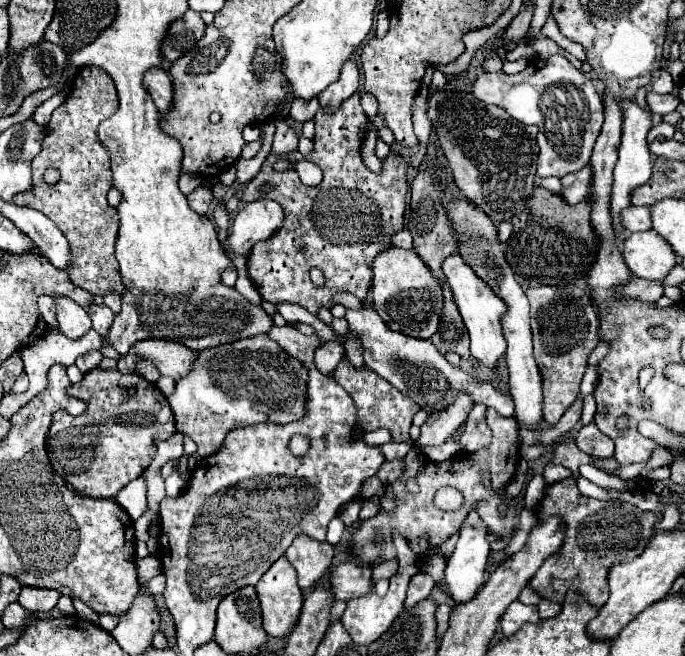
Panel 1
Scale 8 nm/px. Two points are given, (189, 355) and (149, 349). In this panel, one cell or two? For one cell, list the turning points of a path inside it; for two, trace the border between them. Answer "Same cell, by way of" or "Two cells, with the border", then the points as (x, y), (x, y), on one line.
Same cell, by way of (169, 355)

